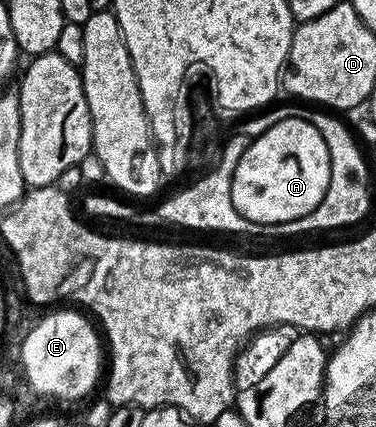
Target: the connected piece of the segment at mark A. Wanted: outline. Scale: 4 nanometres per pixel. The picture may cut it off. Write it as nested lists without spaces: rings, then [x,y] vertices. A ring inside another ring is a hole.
[[[288,114],[251,139],[240,162],[236,162],[230,187],[232,206],[236,206],[238,213],[254,224],[262,220],[290,222],[290,216],[298,216],[298,212],[306,212],[306,208],[314,208],[314,204],[318,204],[322,188],[326,188],[326,148],[322,148],[322,140],[318,140],[318,132],[314,132],[310,124],[298,124],[297,114]]]

